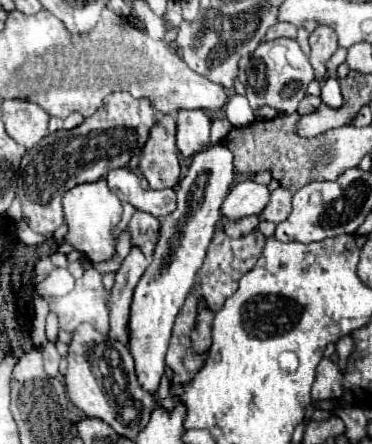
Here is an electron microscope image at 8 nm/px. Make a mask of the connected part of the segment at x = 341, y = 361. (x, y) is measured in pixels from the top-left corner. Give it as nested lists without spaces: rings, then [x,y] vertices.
[[[351,336],[342,337],[338,343],[336,343],[336,351],[338,353],[338,365],[342,372],[346,370],[347,361],[354,350],[354,341]]]

